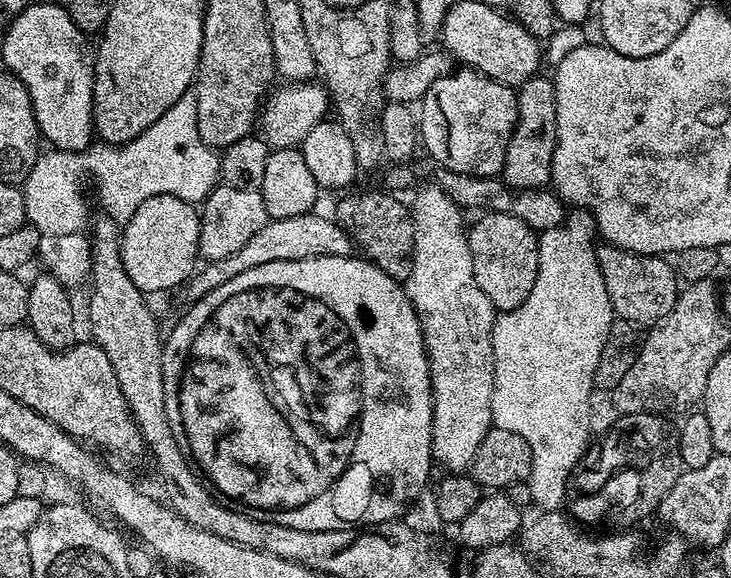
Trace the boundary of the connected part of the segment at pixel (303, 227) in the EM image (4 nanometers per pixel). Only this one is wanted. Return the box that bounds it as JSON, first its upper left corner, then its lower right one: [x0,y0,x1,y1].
[182,211,354,302]

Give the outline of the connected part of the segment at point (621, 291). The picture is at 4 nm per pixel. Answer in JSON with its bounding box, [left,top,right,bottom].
[594,242,682,330]

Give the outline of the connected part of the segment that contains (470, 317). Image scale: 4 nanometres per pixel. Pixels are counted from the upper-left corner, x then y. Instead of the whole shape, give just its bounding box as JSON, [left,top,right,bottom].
[406,185,497,474]

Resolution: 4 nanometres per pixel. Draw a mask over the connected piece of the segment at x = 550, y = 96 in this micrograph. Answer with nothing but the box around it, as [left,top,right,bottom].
[502,74,558,188]

